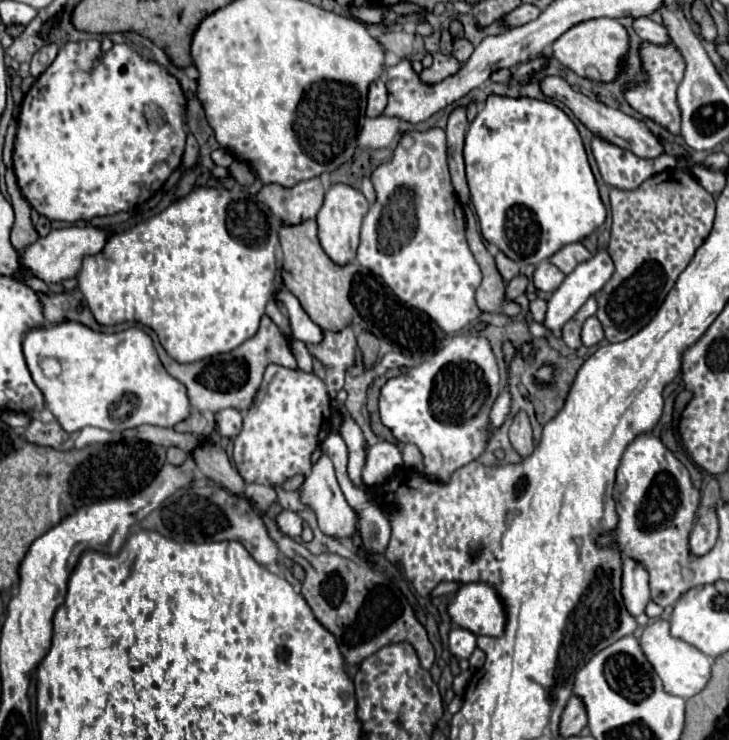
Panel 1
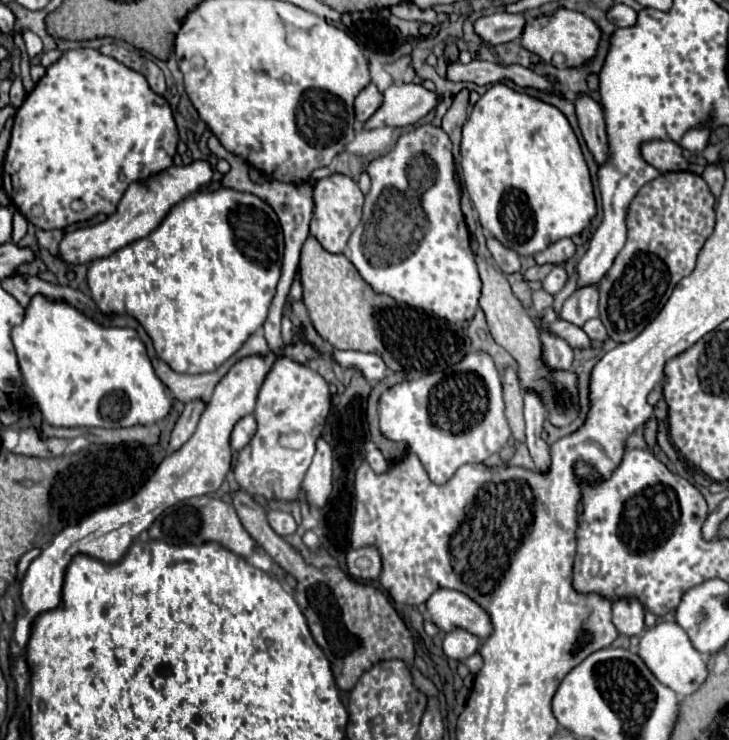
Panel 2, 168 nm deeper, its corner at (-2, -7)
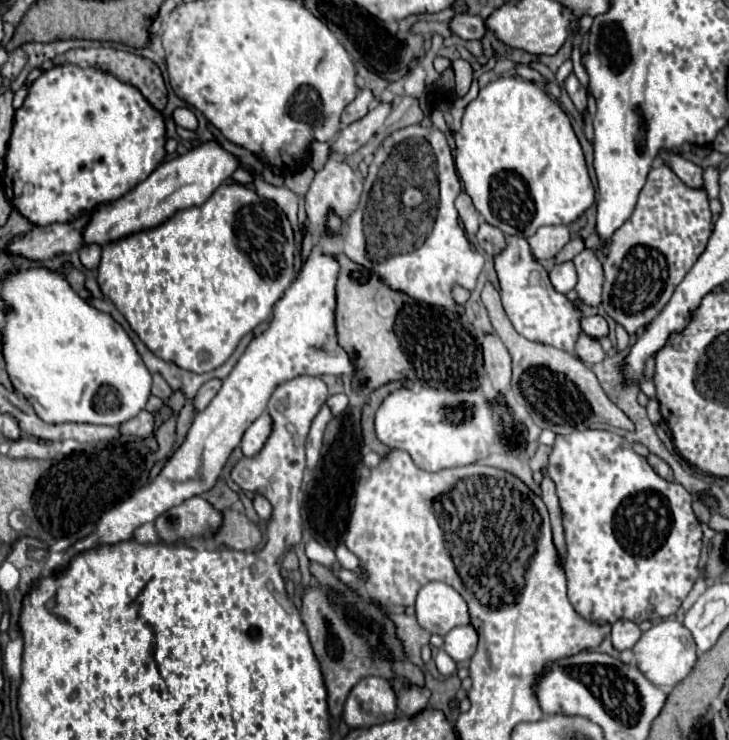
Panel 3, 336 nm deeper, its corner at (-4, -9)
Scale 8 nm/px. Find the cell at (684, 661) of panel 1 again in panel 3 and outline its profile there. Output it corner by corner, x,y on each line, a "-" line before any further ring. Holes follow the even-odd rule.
664,619
660,623
652,625
646,633
642,633
642,637
634,645
632,653
634,653
634,659
636,659
642,675
650,683
664,687
664,689
676,687
692,671
692,667
696,663
694,639
690,635
690,631
682,623
678,623
676,619

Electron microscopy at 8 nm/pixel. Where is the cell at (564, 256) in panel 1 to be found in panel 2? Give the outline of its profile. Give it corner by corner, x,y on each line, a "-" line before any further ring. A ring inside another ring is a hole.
560,239
554,245
550,245
546,251
538,253
534,259
538,265
550,263
550,265
566,265
572,257
576,255
576,245
572,243
572,239

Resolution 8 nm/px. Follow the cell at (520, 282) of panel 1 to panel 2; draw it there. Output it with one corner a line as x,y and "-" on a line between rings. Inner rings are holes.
534,265
524,273
524,281
542,281
554,265

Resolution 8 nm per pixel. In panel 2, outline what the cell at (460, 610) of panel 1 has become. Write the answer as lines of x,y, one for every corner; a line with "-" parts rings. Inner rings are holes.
438,589
426,601
426,607
432,621
446,633
460,627
480,639
492,635
492,623
488,619
488,613
474,599
460,591

